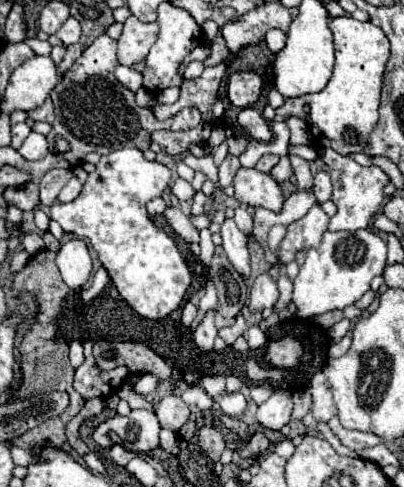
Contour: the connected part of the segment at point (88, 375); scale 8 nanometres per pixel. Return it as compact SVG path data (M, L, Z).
M86 341L84 345L84 363L76 369L76 377L74 377L74 389L84 397L84 399L92 399L92 397L108 397L112 393L116 393L116 389L122 385L122 381L126 381L128 377L128 369L122 367L122 369L112 369L110 373L108 371L102 371L96 363L94 363L94 357L92 357L92 341Z

